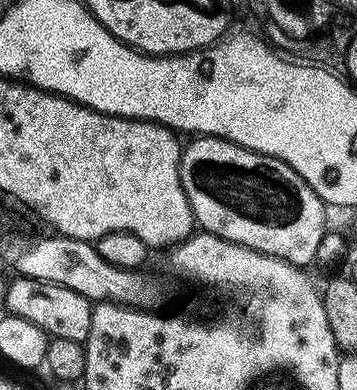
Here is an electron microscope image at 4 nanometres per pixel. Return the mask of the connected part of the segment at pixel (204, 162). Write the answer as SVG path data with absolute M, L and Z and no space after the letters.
M202 135L193 137L190 143L184 144L181 153L181 180L183 181L183 189L187 193L187 201L193 210L193 218L196 226L203 231L210 231L213 235L217 235L220 239L226 239L232 243L238 243L244 247L250 247L256 251L262 251L264 255L274 255L283 261L293 263L296 267L308 268L309 262L313 263L319 253L320 242L323 241L327 232L325 226L325 211L327 205L317 196L315 189L311 189L311 185L307 185L307 181L303 181L303 177L299 177L299 173L295 173L295 169L291 169L291 165L287 165L283 161L279 161L270 155L264 155L258 151L252 151L246 147L241 147L237 143L232 143L230 139L218 139L215 135Z

